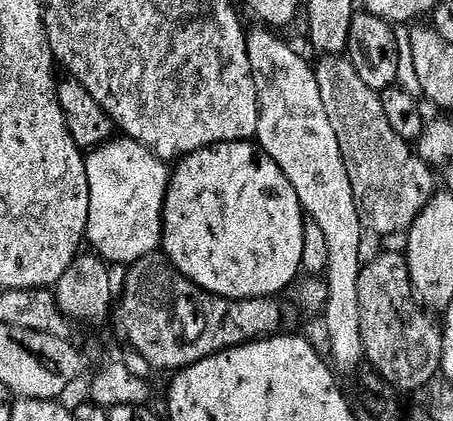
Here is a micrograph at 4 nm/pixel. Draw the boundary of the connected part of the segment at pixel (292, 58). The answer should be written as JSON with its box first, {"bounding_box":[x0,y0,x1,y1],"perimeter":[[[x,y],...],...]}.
{"bounding_box":[247,26,366,374],"perimeter":[[[264,26],[256,27],[260,28],[254,29],[253,32],[251,29],[247,33],[250,70],[260,107],[256,140],[266,155],[280,167],[282,174],[286,174],[290,186],[294,186],[294,194],[298,194],[305,217],[317,223],[326,238],[329,250],[326,271],[328,297],[322,321],[324,320],[324,328],[328,331],[328,348],[332,351],[330,360],[335,371],[340,374],[352,372],[359,364],[365,363],[362,346],[362,310],[358,307],[358,278],[362,267],[360,251],[364,248],[366,229],[364,223],[360,221],[358,206],[354,202],[354,190],[350,186],[350,174],[346,174],[342,150],[338,150],[338,137],[334,135],[334,126],[330,126],[330,118],[326,118],[326,106],[322,106],[322,93],[318,91],[315,67],[311,63],[307,64],[286,41],[279,40],[276,37],[279,35],[275,31]]]}

